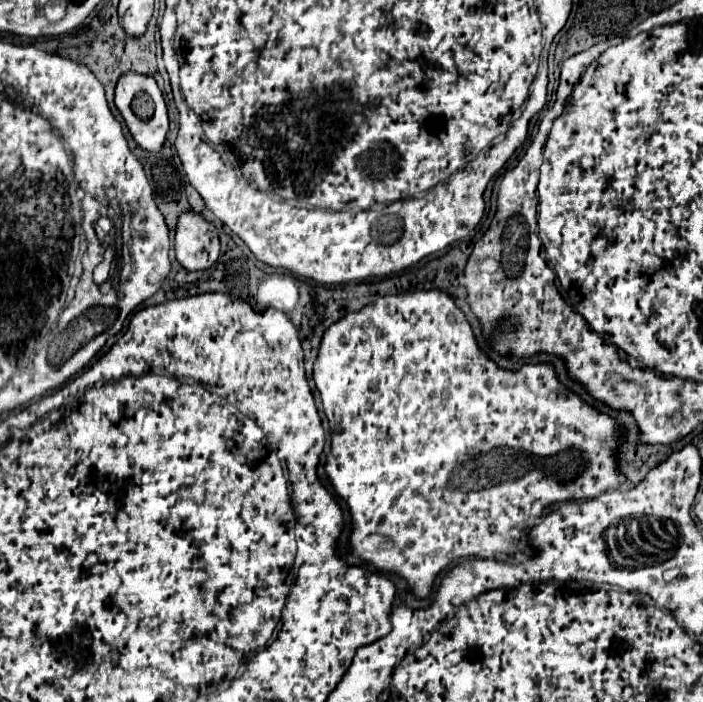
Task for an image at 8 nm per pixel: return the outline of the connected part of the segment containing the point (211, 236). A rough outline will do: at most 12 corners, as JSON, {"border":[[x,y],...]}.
{"border":[[180,213],[174,251],[184,269],[210,269],[220,255],[216,227]]}

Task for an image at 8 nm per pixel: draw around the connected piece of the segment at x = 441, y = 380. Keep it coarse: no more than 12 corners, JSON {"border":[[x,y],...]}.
{"border":[[440,289],[322,337],[352,555],[418,599],[626,481]]}

